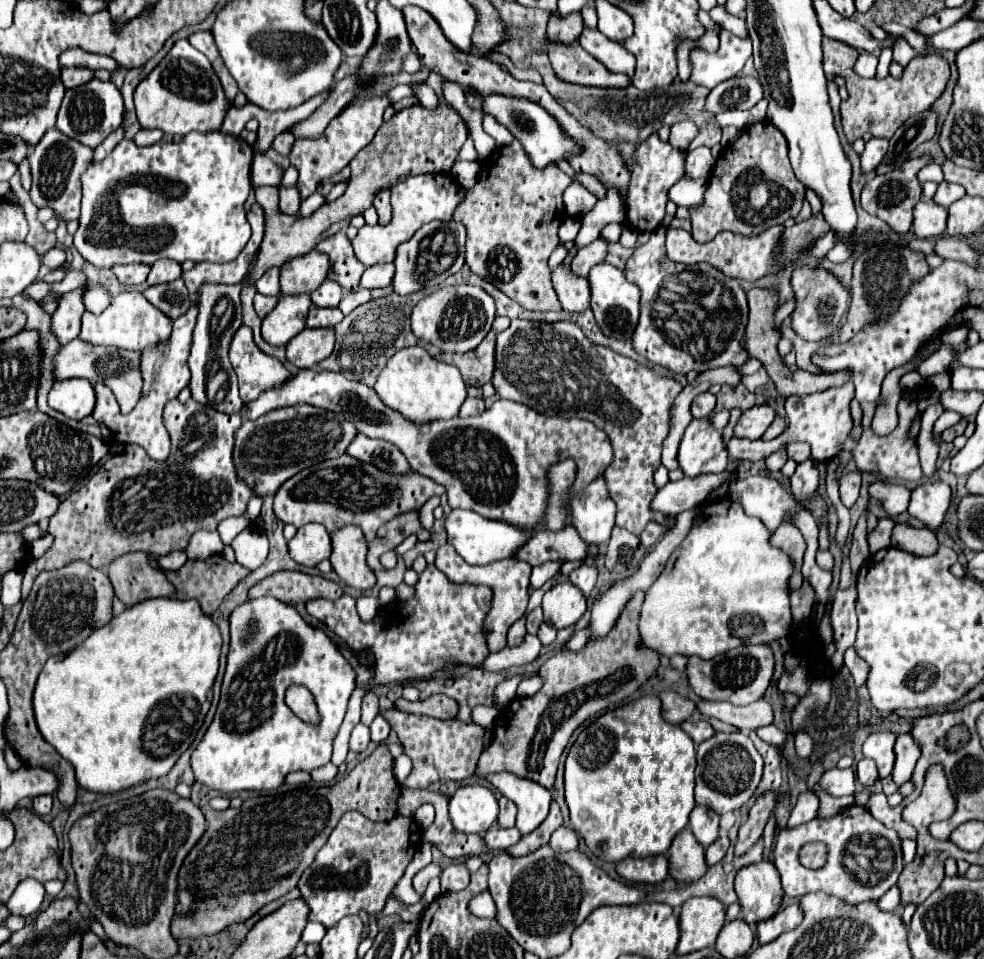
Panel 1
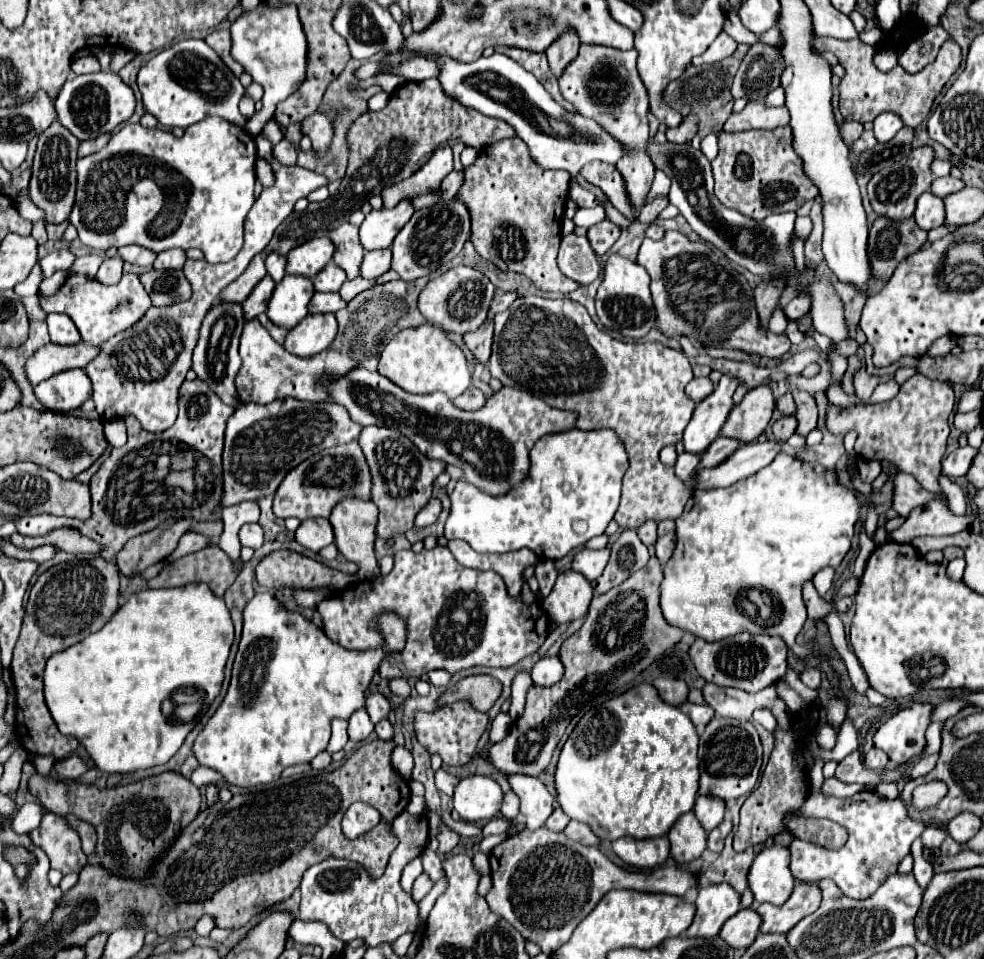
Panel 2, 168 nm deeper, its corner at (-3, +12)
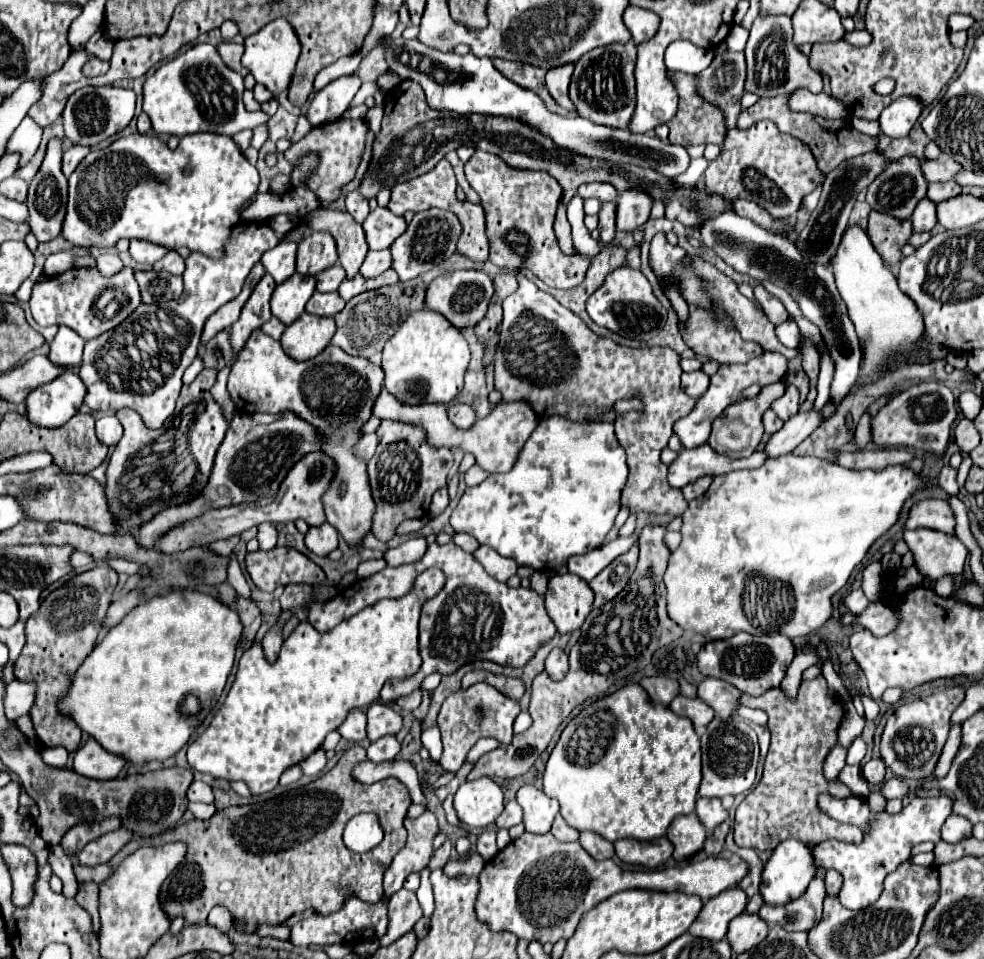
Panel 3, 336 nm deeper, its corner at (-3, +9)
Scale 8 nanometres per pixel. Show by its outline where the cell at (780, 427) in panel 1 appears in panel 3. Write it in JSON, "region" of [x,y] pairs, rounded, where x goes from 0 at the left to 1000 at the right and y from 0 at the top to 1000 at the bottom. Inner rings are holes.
{"region":[[[801,400],[801,403],[799,403],[797,413],[795,413],[795,415],[791,415],[791,417],[785,421],[785,428],[791,432],[791,436],[801,438],[803,434],[807,434],[807,432],[811,430],[811,423],[813,423],[811,407],[809,407],[809,403]]]}

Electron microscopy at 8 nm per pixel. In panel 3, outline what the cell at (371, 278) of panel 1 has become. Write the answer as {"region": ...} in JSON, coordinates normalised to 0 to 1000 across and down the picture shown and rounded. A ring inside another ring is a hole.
{"region":[[[386,261],[386,263],[374,263],[366,286],[370,290],[382,290],[388,284],[392,284],[398,277],[398,269],[396,269],[396,261]]]}

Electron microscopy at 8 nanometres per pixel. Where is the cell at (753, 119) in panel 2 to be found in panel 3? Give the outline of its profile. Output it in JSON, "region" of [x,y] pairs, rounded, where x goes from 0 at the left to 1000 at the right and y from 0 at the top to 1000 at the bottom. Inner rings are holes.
{"region":[[[801,98],[799,100],[787,100],[787,102],[772,102],[766,111],[762,111],[762,113],[758,113],[758,115],[752,117],[748,133],[762,133],[762,131],[766,131],[772,125],[787,127],[793,138],[809,142],[811,146],[815,146],[817,150],[823,152],[827,165],[831,167],[831,175],[837,181],[841,181],[843,177],[848,177],[858,167],[874,163],[874,161],[880,161],[880,158],[886,158],[890,154],[892,146],[884,144],[884,142],[880,142],[876,138],[872,138],[870,133],[864,131],[864,127],[858,127],[858,125],[837,125],[833,121],[817,119],[817,117],[803,117],[801,111],[799,111],[799,106],[801,106]]]}

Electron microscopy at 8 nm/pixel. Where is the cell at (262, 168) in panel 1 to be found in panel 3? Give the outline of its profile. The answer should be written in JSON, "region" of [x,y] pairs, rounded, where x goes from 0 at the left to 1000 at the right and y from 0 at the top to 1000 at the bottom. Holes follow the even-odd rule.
{"region":[[[339,125],[339,127],[333,127],[329,131],[317,133],[303,150],[297,150],[289,158],[289,165],[301,173],[303,165],[307,161],[315,158],[325,161],[325,171],[323,171],[319,184],[313,188],[312,194],[321,200],[325,211],[333,213],[346,204],[346,194],[354,192],[360,186],[360,179],[364,175],[364,169],[366,169],[366,163],[370,156],[370,140],[372,140],[370,125]]]}

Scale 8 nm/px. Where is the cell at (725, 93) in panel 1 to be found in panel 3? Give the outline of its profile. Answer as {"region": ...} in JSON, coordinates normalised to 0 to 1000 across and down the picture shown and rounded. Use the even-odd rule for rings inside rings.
{"region":[[[770,17],[762,29],[762,40],[756,54],[760,67],[758,96],[764,96],[772,102],[785,102],[789,98],[801,98],[813,90],[828,98],[836,95],[834,76],[823,71],[821,60],[811,54],[805,44],[803,17]]]}

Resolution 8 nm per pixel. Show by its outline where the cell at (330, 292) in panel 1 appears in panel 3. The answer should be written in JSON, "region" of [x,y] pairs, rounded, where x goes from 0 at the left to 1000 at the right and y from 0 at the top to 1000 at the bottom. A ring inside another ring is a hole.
{"region":[[[339,275],[339,277],[335,277],[335,279],[331,279],[331,282],[327,282],[323,288],[321,288],[321,302],[325,302],[325,304],[341,304],[343,302],[343,298],[346,298],[346,294],[352,290],[352,284],[350,284],[350,279],[346,277],[346,275]]]}

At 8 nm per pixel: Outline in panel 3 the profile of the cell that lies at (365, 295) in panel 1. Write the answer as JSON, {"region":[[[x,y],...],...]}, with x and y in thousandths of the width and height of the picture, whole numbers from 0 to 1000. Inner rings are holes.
{"region":[[[364,286],[364,288],[356,290],[356,292],[350,292],[350,294],[346,296],[346,300],[343,300],[343,307],[354,315],[354,313],[358,313],[360,309],[368,307],[370,302],[372,302],[372,292]]]}

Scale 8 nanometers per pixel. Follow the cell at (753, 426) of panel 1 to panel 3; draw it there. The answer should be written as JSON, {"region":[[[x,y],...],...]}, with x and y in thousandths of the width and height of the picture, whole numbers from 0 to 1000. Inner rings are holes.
{"region":[[[787,398],[787,400],[776,403],[770,413],[766,413],[766,415],[754,415],[754,417],[746,419],[732,436],[728,436],[720,463],[728,471],[732,471],[736,475],[742,475],[742,478],[760,478],[770,467],[770,463],[772,463],[774,455],[776,455],[776,444],[774,444],[776,430],[795,411],[797,411],[797,398]]]}

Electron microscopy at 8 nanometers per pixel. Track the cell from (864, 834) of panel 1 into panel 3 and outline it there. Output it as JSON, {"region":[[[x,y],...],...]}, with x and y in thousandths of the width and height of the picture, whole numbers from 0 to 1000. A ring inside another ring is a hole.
{"region":[[[833,828],[831,840],[837,849],[852,857],[868,859],[876,865],[878,874],[874,880],[858,880],[852,876],[833,878],[825,884],[825,895],[831,907],[852,907],[858,916],[856,928],[852,932],[854,943],[864,949],[876,949],[892,938],[896,932],[898,916],[913,905],[915,899],[925,897],[925,888],[931,880],[945,876],[955,878],[955,865],[959,855],[967,849],[967,834],[961,830],[953,832],[927,832],[913,849],[902,847],[886,847],[880,832],[862,830],[862,832],[846,832],[846,828]]]}

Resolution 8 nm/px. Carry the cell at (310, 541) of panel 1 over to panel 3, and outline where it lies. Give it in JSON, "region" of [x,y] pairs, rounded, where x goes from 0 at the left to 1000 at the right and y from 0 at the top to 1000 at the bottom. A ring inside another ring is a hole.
{"region":[[[333,544],[321,548],[321,551],[313,551],[309,567],[323,580],[333,580],[337,574],[343,571],[343,555],[341,551],[337,551]]]}

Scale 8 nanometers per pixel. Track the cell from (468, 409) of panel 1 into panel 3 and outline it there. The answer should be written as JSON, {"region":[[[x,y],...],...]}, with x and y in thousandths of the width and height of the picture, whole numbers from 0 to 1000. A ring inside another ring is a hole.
{"region":[[[461,421],[455,428],[455,436],[465,446],[478,446],[482,442],[482,438],[484,438],[484,432],[482,432],[482,425],[476,423],[476,421]]]}

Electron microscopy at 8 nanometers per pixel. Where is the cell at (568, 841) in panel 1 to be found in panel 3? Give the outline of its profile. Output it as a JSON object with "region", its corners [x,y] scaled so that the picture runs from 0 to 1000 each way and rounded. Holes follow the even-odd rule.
{"region":[[[589,868],[589,876],[587,878],[606,897],[614,897],[614,895],[622,895],[624,893],[622,878],[610,874],[606,868]]]}

